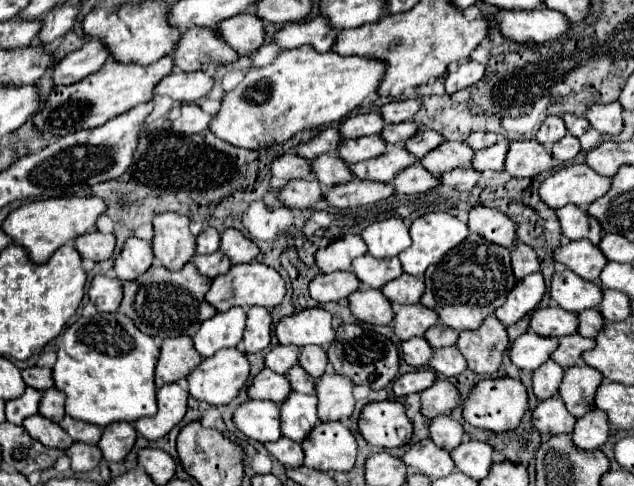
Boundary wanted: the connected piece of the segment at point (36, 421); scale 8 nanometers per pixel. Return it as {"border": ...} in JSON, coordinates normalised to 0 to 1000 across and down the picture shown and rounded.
{"border":[[[57,852],[57,856],[44,856],[44,864],[38,864],[38,881],[57,901],[63,905],[69,918],[110,918],[117,905],[107,897],[107,889],[101,889],[95,881],[95,872]]]}

